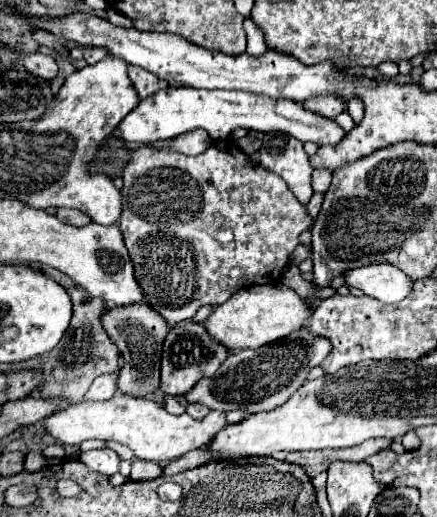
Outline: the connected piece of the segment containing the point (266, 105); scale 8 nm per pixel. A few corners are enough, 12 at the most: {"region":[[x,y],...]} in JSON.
{"region":[[157,91],[117,125],[145,145],[237,127],[337,145],[345,129],[301,103],[245,91]]}

